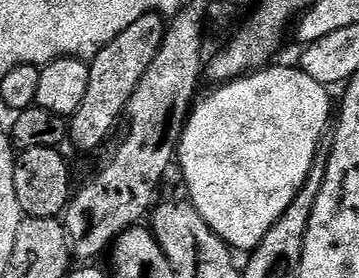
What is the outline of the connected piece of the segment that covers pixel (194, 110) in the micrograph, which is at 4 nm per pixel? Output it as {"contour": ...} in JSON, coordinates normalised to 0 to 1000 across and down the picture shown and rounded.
{"contour":[[[741,237],[593,313],[602,320],[571,360],[557,353],[538,371],[501,489],[496,604],[501,597],[524,673],[521,716],[593,820],[596,842],[649,899],[721,885],[752,813],[797,770],[808,727],[847,680],[864,612],[883,601],[880,543],[930,417],[930,374],[925,388],[905,306],[875,295],[875,281],[838,259],[833,241],[758,241]]]}

